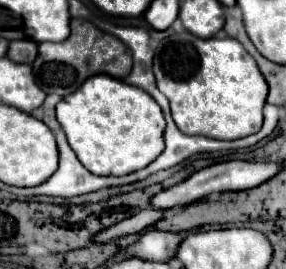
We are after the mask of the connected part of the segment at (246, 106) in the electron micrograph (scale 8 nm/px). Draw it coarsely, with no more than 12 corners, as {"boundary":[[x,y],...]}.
{"boundary":[[229,36],[153,60],[183,134],[255,134],[267,82]]}

